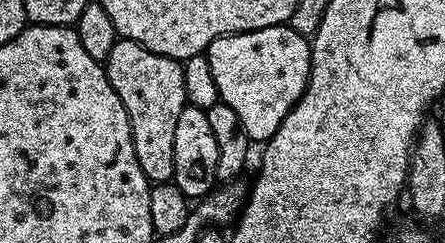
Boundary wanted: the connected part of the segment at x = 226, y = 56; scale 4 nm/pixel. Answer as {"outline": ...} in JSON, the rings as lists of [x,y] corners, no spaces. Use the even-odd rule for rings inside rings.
{"outline":[[[287,23],[261,27],[248,33],[231,33],[228,37],[213,39],[205,56],[209,67],[213,67],[213,79],[217,79],[220,101],[224,101],[226,105],[233,107],[233,111],[237,111],[241,127],[255,143],[266,143],[271,140],[277,127],[281,127],[285,115],[289,115],[292,107],[299,102],[311,74],[311,46],[308,38],[293,31]]]}

